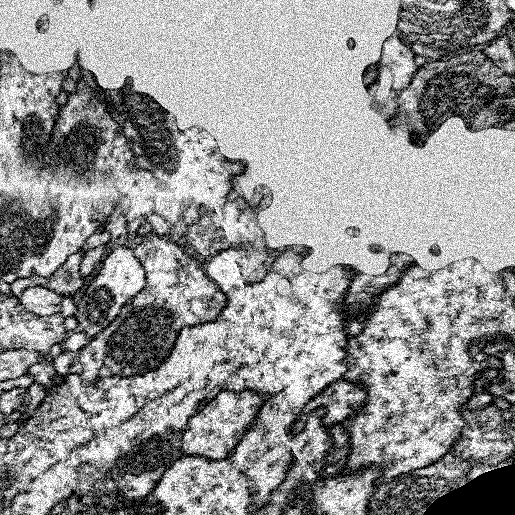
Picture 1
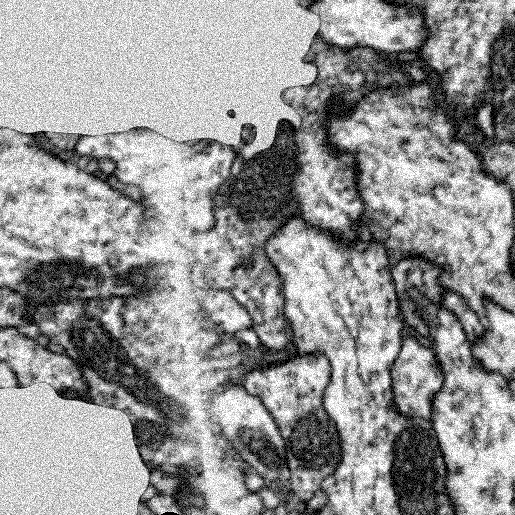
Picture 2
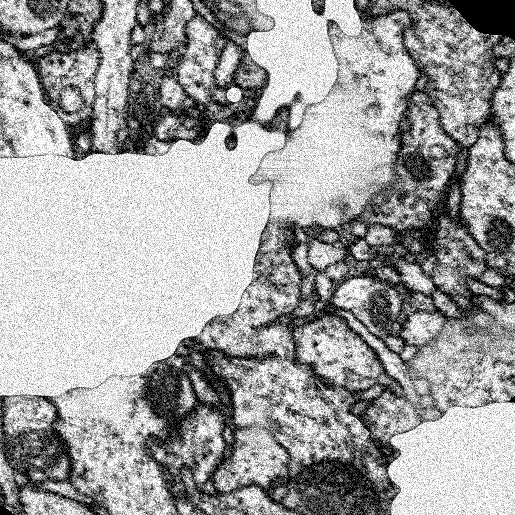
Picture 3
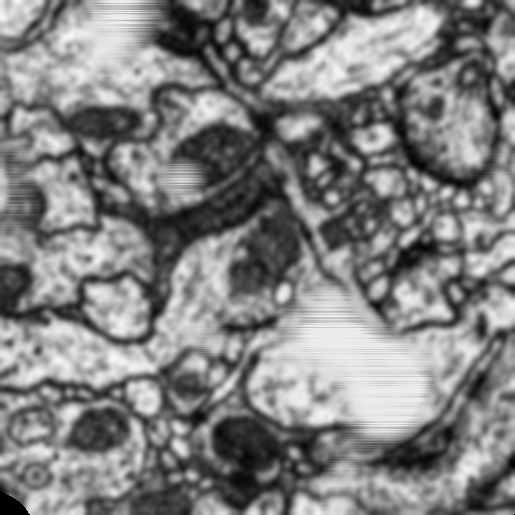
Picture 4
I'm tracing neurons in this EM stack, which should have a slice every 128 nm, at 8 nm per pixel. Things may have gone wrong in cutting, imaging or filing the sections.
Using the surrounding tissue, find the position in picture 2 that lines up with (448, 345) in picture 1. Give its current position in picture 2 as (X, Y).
(400, 153)

